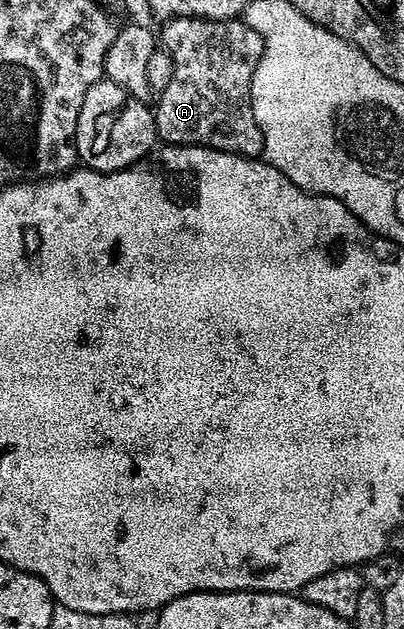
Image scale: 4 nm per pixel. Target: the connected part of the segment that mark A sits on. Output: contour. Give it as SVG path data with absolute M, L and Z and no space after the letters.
M175 17L166 21L159 29L159 45L166 53L171 55L173 70L171 71L171 83L167 83L165 89L160 90L155 104L155 120L157 122L157 136L167 145L204 145L206 149L218 149L224 153L237 153L240 157L260 158L265 152L265 140L261 134L259 123L255 119L255 111L251 107L251 83L255 75L255 67L259 67L259 59L263 55L263 39L259 31L255 31L244 19L231 21L209 21L205 17Z

